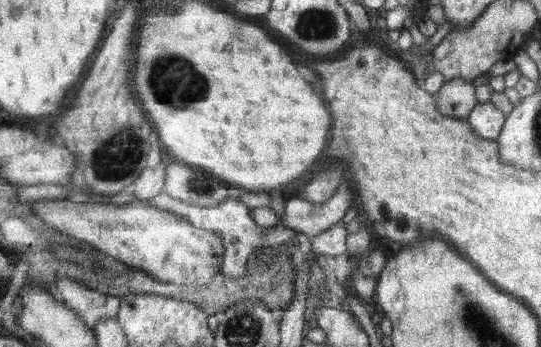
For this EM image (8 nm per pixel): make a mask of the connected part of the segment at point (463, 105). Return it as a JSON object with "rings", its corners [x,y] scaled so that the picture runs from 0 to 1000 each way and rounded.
{"rings":[[[858,228],[821,233],[804,277],[806,317],[819,331],[860,343],[882,297],[876,245]]]}

